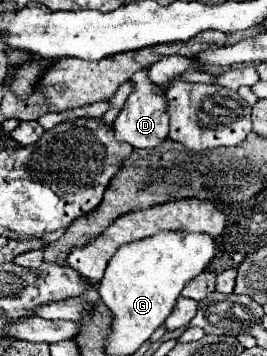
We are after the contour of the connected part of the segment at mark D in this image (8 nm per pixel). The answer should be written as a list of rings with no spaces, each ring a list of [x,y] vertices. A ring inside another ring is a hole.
[[[148,67],[142,71],[136,71],[132,81],[132,93],[128,95],[122,111],[118,113],[114,121],[114,131],[116,139],[130,143],[132,147],[138,149],[148,149],[148,147],[158,147],[166,137],[168,137],[168,115],[166,115],[166,93],[156,85],[150,75]]]

